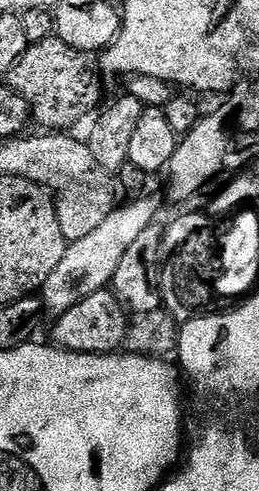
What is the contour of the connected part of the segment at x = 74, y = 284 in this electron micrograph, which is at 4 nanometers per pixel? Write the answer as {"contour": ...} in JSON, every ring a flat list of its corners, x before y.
{"contour":[[153,195,144,196,136,201,117,206,112,215,104,219,102,226,96,227,91,234,80,240,71,242,66,249,64,259,60,259,60,267,48,275,40,290,43,310,51,318,64,315,76,303,80,303,88,295,107,288,111,284,120,259,128,252,128,248,136,243,137,236,155,224,160,201]]}

